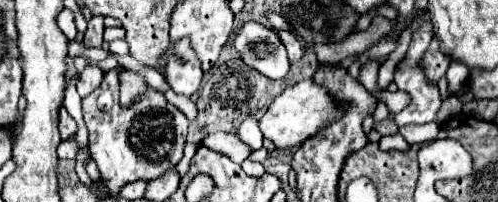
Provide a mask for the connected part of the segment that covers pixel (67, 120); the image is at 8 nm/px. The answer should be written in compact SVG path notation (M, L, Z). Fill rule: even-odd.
M63 107L63 111L61 111L59 115L61 115L61 117L59 117L61 137L63 137L63 139L73 139L73 135L77 133L77 123L75 123L75 119L65 111L65 107Z

